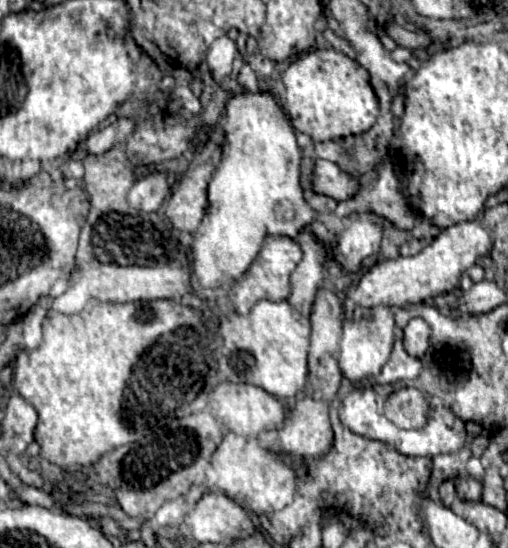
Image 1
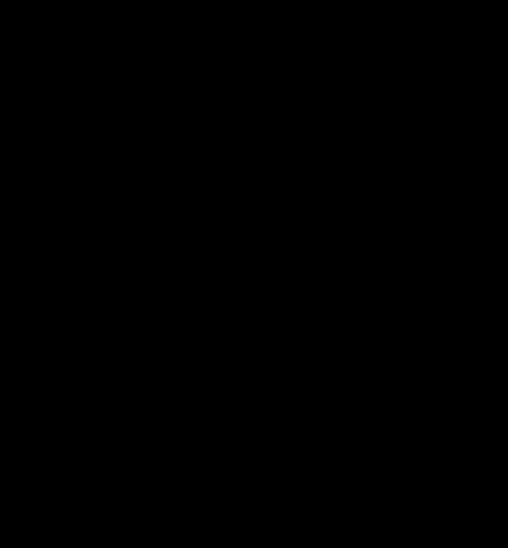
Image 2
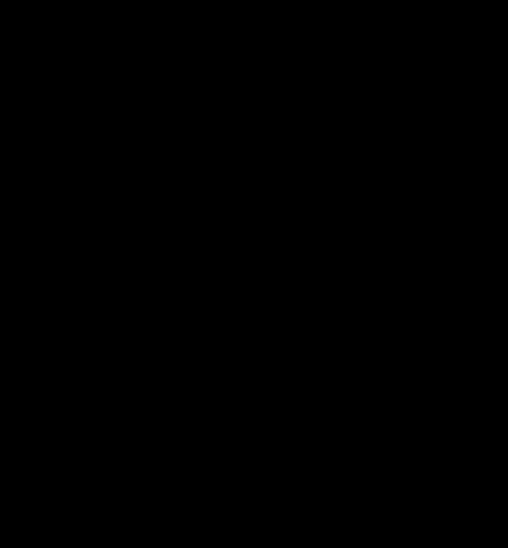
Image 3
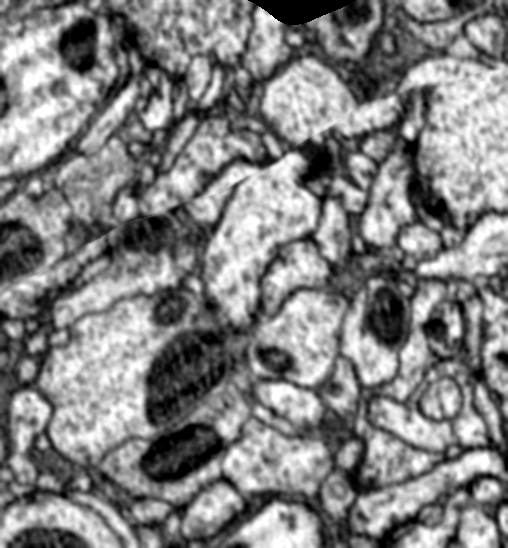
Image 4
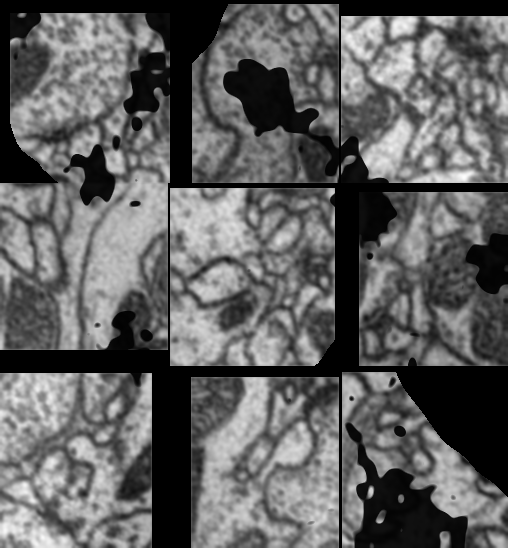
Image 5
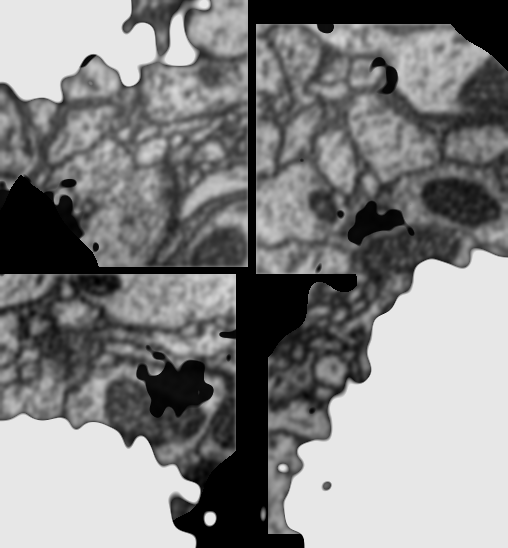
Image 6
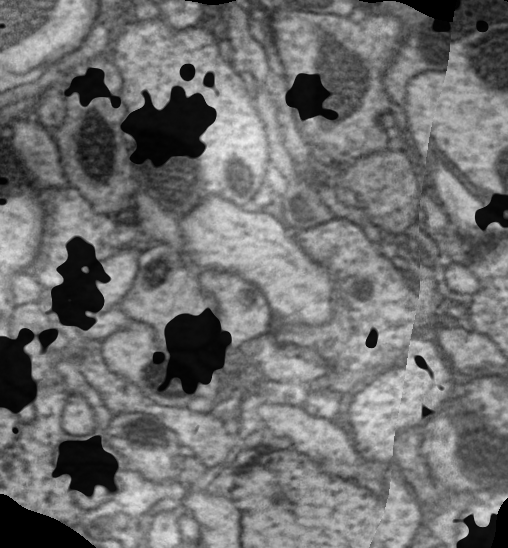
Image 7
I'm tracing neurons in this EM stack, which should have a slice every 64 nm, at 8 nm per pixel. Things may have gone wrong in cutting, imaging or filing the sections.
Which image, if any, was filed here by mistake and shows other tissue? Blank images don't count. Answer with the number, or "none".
5

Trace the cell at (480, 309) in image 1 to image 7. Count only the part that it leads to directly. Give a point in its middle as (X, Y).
(164, 536)

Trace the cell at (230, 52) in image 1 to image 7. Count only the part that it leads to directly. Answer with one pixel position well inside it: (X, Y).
(457, 276)

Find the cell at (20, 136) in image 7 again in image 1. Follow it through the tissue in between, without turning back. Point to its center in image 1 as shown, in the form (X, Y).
(217, 518)

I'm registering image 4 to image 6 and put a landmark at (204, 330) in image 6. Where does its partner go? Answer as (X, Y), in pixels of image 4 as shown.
(57, 342)

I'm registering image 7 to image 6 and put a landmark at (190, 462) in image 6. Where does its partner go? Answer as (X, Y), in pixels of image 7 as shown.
(363, 15)

